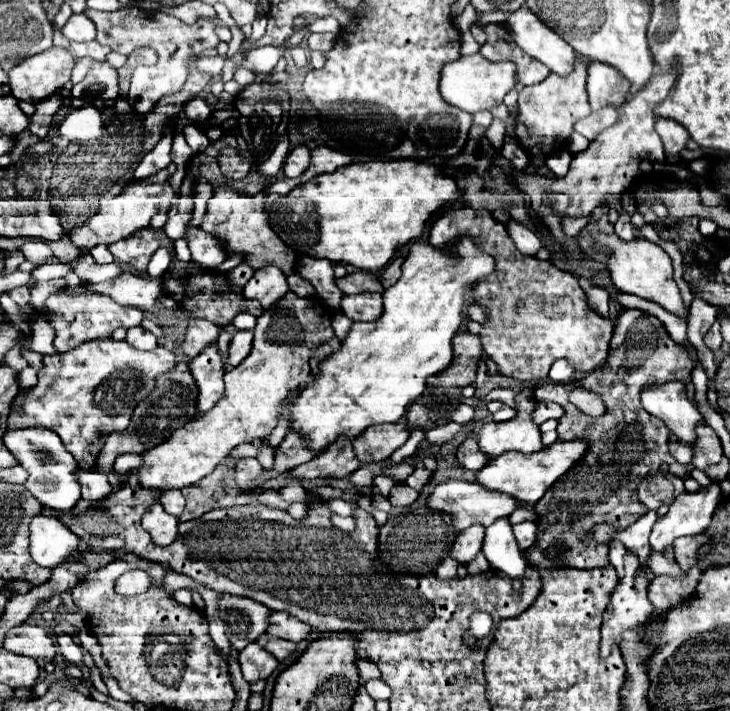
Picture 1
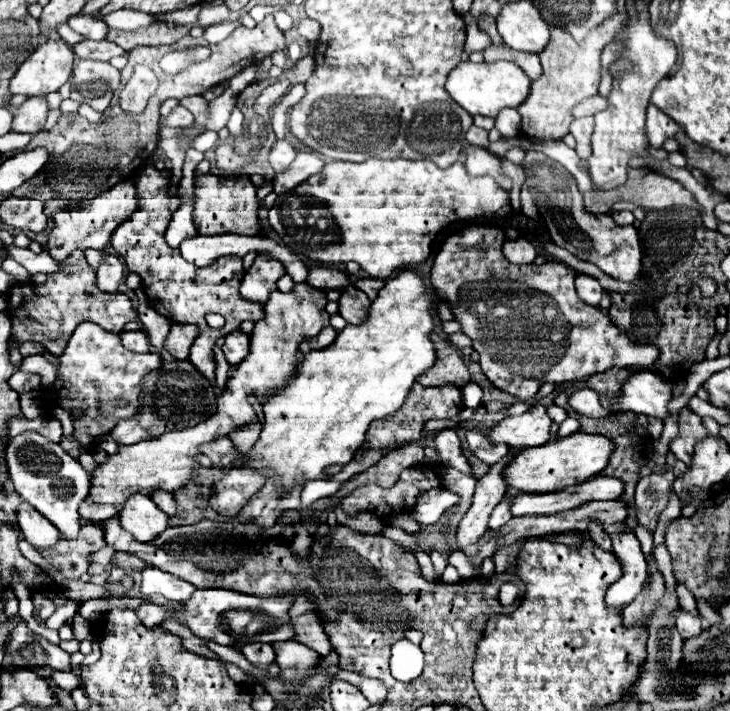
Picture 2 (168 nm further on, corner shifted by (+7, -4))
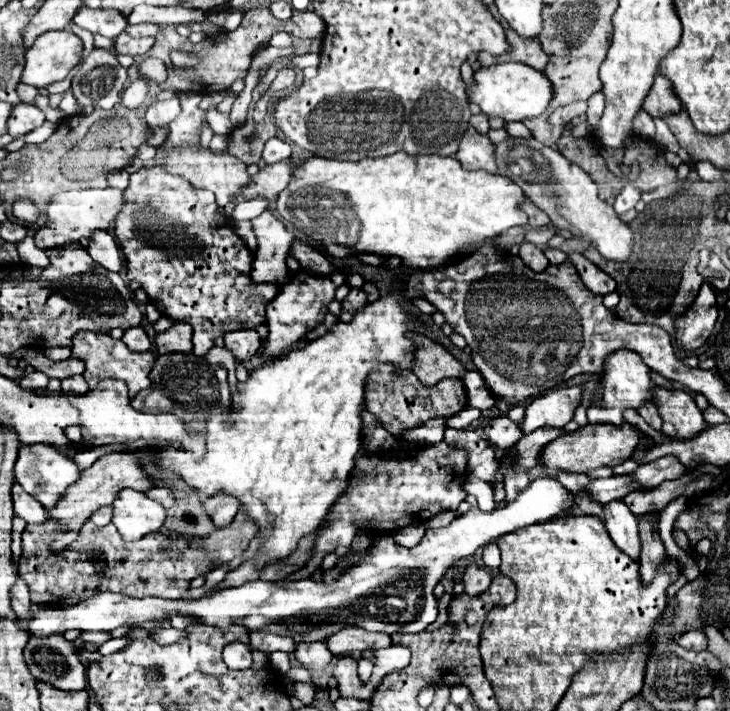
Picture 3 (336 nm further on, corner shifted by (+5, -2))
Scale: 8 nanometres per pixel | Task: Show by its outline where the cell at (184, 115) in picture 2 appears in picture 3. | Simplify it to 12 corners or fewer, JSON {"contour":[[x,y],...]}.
{"contour":[[179,100],[153,102],[149,126],[169,126],[181,114]]}

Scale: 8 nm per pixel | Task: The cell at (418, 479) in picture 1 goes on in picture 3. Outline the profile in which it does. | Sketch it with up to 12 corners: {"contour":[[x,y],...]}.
{"contour":[[467,476],[463,490],[477,496],[483,510],[493,510],[493,488]]}

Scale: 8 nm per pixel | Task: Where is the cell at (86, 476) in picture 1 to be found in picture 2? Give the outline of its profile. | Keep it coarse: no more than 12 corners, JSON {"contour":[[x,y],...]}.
{"contour":[[83,500],[79,514],[89,522],[117,516],[113,504],[91,504]]}

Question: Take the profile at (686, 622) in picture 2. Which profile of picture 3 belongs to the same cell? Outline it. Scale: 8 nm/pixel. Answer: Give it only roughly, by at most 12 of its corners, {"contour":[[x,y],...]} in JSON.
{"contour":[[701,628],[683,632],[679,646],[705,650],[707,636]]}

